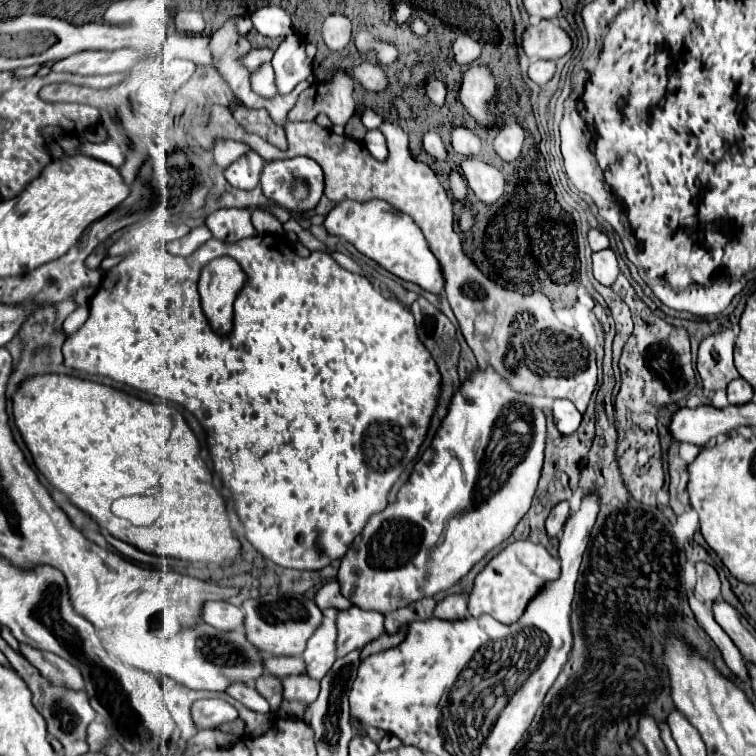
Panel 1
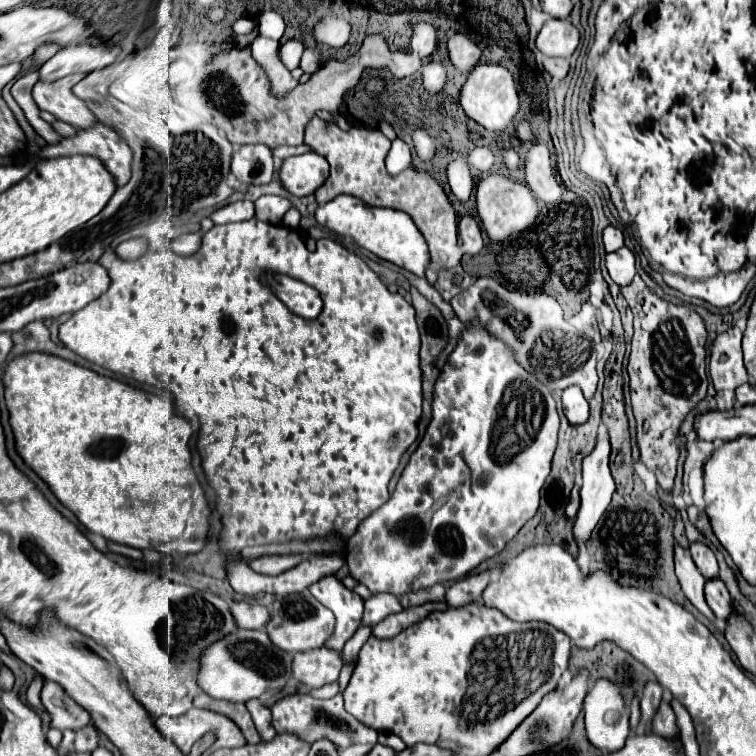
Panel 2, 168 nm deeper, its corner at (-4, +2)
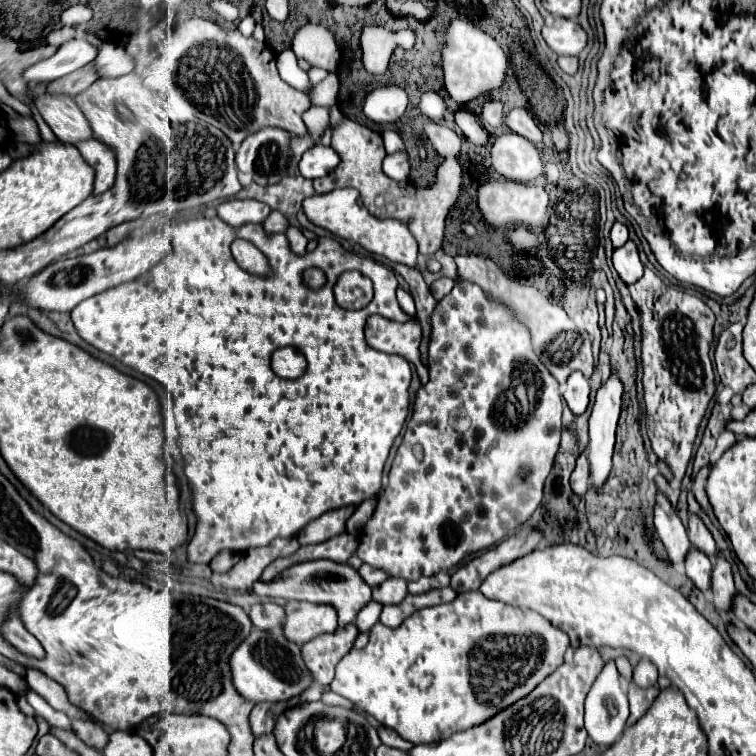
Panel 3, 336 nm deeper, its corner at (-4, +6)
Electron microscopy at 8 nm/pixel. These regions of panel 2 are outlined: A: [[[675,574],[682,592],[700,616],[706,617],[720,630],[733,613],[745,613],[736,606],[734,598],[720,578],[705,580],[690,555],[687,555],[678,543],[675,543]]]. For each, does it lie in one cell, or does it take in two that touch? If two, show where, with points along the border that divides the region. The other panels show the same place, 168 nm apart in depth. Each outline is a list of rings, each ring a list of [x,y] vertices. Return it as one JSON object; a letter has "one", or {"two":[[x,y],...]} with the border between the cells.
{"A":{"two":[[707,581],[703,587],[705,602],[715,617],[723,624]]}}

